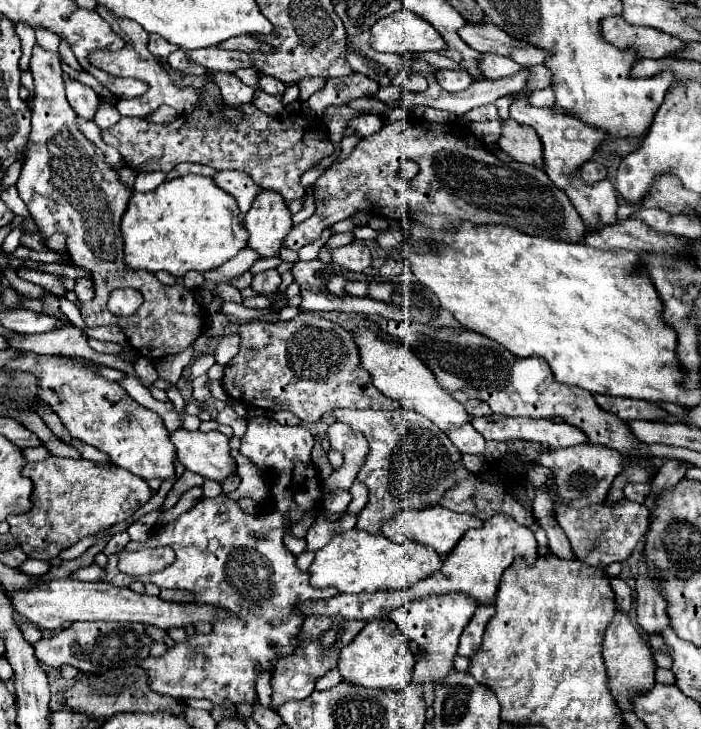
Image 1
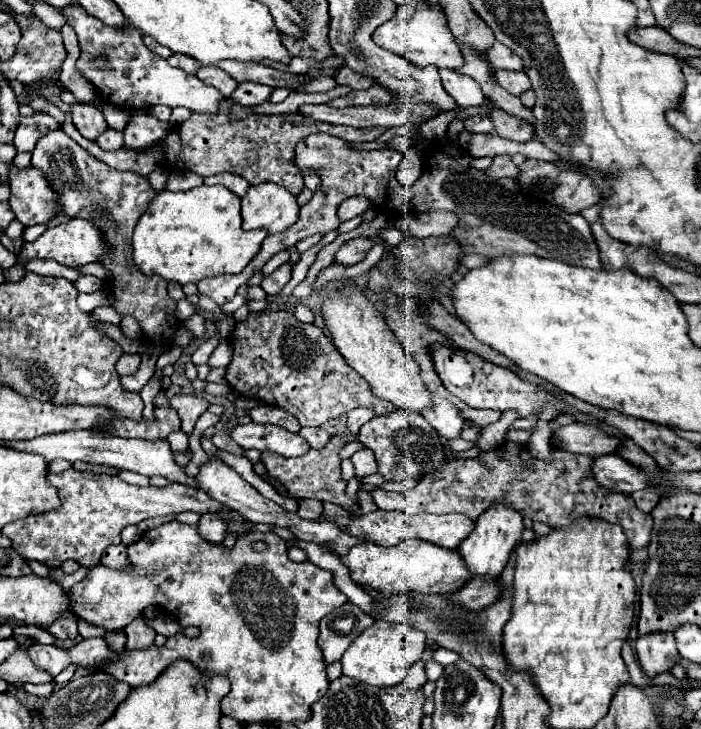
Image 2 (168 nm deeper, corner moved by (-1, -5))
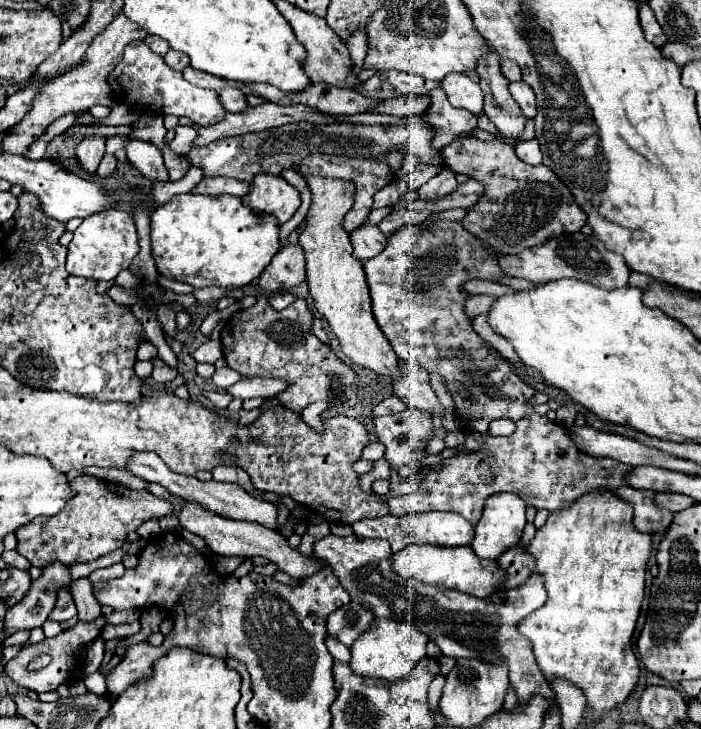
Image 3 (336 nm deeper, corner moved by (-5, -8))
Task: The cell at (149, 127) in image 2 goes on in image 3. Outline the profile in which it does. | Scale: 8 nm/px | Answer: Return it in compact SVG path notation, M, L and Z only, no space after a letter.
M130 139L126 145L126 155L130 163L148 179L168 181L168 171L162 161L162 151L150 141Z

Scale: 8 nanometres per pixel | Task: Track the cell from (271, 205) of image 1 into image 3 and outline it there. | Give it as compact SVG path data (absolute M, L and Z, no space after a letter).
M256 175L252 181L252 189L248 193L248 207L274 215L278 223L286 223L292 219L296 209L300 207L300 195L298 191L286 183L282 177L274 175Z

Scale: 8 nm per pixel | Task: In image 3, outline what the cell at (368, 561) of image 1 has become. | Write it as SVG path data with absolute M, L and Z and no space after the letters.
M408 545L398 553L390 555L392 571L406 579L416 579L424 585L442 587L442 589L454 589L466 595L474 597L488 597L492 595L500 581L504 579L504 573L500 571L496 561L488 559L476 559L476 553L470 547L438 547L438 545Z

